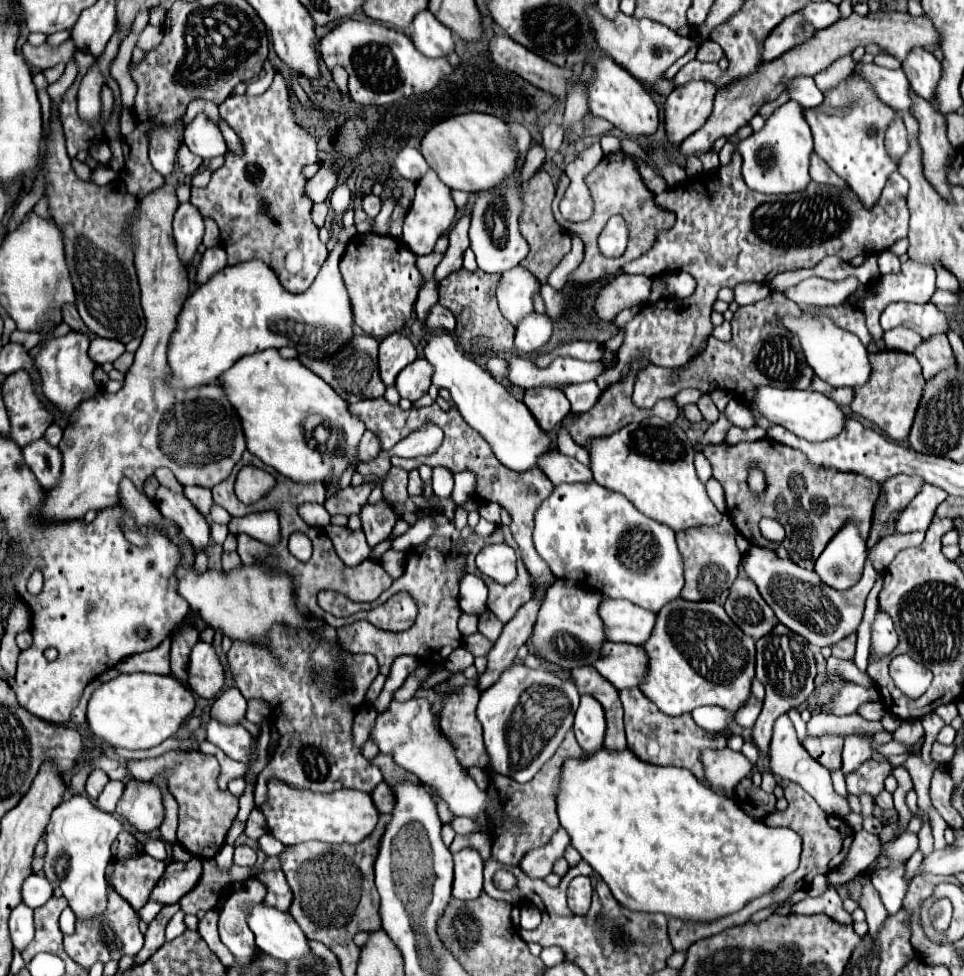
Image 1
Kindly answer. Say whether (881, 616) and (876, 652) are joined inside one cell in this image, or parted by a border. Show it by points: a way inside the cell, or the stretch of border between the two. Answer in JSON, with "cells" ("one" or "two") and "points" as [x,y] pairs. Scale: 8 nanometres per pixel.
{"cells":"one","points":[[883,634]]}

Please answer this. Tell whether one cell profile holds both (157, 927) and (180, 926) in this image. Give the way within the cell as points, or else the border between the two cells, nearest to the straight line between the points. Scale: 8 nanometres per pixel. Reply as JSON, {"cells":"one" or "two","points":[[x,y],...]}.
{"cells":"two","points":[[165,942],[166,927],[168,926],[170,919],[172,919],[172,917],[179,910],[181,910]]}

